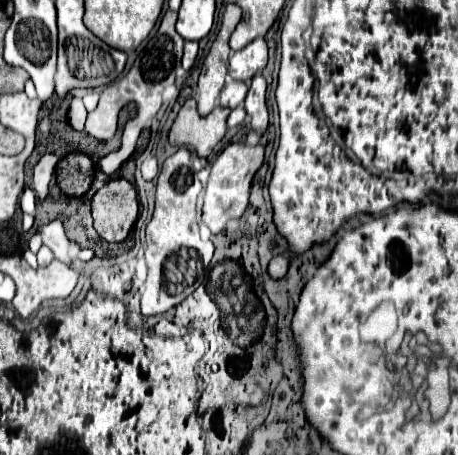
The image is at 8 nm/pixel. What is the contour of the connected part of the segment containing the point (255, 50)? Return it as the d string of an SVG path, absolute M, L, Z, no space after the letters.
M258 37L250 45L246 45L244 49L230 55L228 73L236 81L250 83L250 79L258 71L262 71L266 67L266 63L268 63L268 45L266 45L264 37Z

